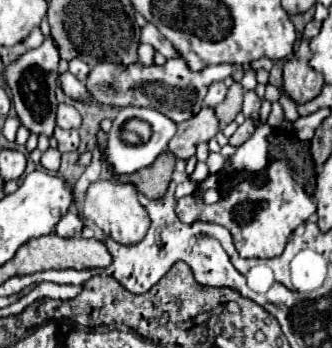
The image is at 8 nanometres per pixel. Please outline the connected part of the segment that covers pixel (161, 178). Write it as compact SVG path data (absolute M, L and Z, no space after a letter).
M163 151L153 165L149 165L147 169L141 169L139 173L123 175L119 177L119 181L133 183L139 189L139 193L143 193L147 199L159 199L165 195L171 183L173 169L175 169L175 155L169 151Z

